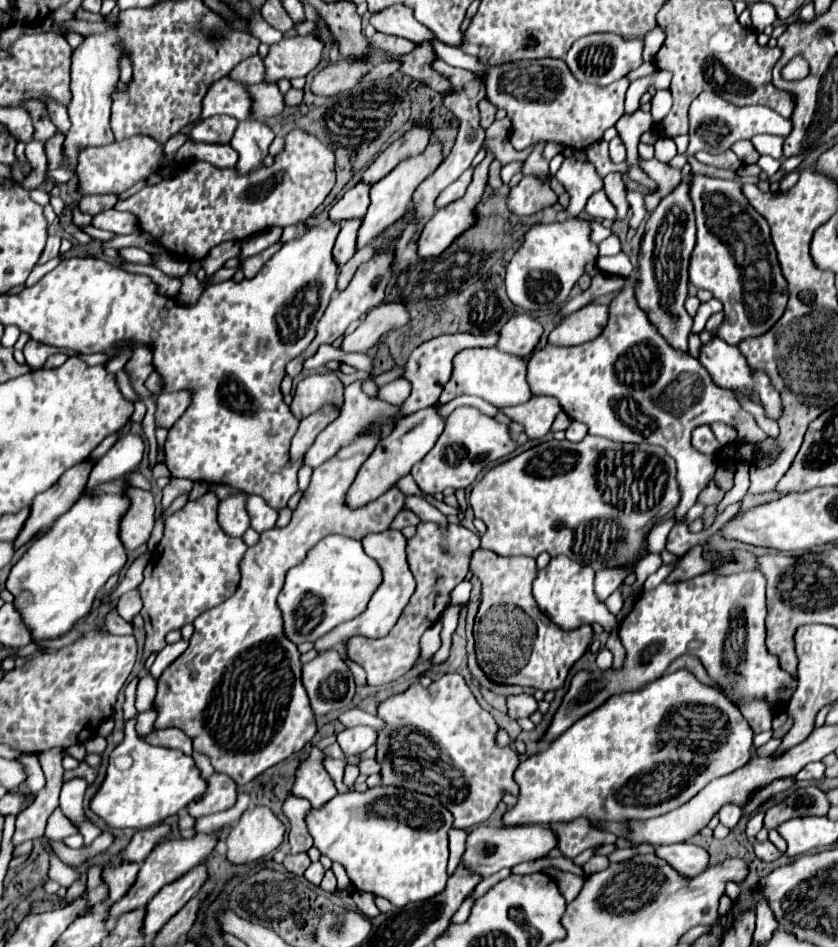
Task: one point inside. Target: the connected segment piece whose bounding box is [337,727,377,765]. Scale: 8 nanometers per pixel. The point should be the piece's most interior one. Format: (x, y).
(352, 741)

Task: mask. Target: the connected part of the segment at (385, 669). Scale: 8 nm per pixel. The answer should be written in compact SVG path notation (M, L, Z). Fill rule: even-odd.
M419 523L417 535L407 541L407 561L417 579L415 595L411 597L407 609L383 639L367 639L355 635L347 641L349 659L359 663L367 673L367 685L387 685L405 673L409 673L421 655L421 635L441 617L447 607L449 593L457 583L461 583L469 571L469 557L479 547L481 535L469 531L463 525L449 525L445 531L435 523Z

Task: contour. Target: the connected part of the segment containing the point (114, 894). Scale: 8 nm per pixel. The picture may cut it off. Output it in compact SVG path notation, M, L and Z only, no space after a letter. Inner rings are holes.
M123 861L119 865L105 865L103 867L101 877L109 885L111 901L117 901L127 893L133 885L135 877L137 877L139 867L141 867L139 863L129 863L129 861Z

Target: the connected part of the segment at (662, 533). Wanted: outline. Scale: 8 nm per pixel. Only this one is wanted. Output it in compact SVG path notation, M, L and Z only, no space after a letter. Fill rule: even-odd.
M665 521L665 523L657 525L657 527L649 533L647 543L649 543L649 551L651 551L651 553L661 553L661 551L665 549L665 541L667 541L667 535L669 535L671 527L673 527L673 521Z

